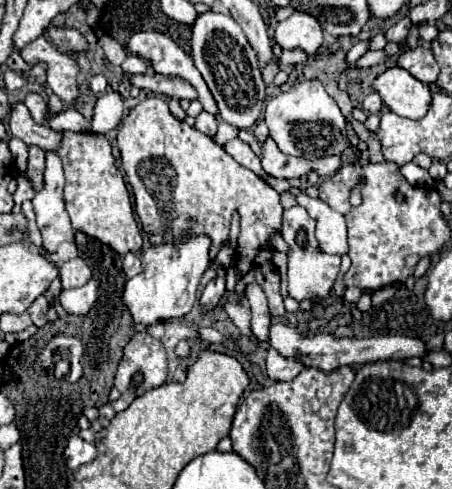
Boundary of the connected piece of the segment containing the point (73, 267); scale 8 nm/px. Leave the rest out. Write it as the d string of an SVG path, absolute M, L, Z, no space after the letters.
M80 257L70 259L60 267L60 279L62 279L62 287L64 289L82 287L84 283L90 281L90 277L92 277L92 271L86 265L86 261L80 259Z

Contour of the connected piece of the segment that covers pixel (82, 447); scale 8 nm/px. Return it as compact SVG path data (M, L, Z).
M72 435L66 443L64 457L66 457L66 465L70 469L78 469L80 465L90 463L96 457L96 447L94 447L94 443L86 443L82 437Z

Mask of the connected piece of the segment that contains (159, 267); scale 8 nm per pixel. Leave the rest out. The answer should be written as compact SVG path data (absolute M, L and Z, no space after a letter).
M186 235L178 247L160 245L160 247L148 247L142 251L142 257L140 257L142 273L128 279L128 283L124 285L124 305L130 311L134 323L142 323L148 327L162 319L164 321L180 319L192 309L192 305L196 303L198 283L210 265L208 247L210 247L210 239L206 235L200 235L200 237Z

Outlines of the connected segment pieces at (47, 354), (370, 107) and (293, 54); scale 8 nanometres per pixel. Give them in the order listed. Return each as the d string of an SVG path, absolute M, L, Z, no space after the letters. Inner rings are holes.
M58 335L54 339L48 341L46 349L40 355L40 363L44 369L50 369L56 361L64 359L70 363L70 373L68 373L68 381L74 383L80 379L82 375L82 343L76 337L66 337L66 335Z
M370 93L364 101L362 101L362 111L364 113L378 113L382 107L382 99L378 93Z
M282 51L280 65L298 65L298 63L302 63L306 59L308 59L308 55L304 55L302 51Z

